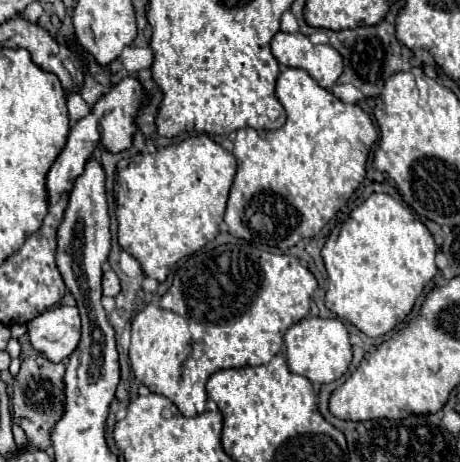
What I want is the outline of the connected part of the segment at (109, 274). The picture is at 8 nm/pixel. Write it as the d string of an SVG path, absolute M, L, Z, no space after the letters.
M113 269L105 271L105 273L103 273L103 295L115 297L119 291L121 291L121 287L119 287L119 279L117 279L115 271L113 271Z

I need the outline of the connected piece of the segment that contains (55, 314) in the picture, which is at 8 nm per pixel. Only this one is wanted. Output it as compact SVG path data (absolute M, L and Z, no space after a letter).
M55 307L47 309L31 323L27 323L27 333L31 345L43 353L49 361L59 363L75 351L81 339L79 331L79 311L77 307Z

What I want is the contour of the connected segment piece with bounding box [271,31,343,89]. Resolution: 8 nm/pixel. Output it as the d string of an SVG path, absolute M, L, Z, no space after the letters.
M279 31L271 39L273 57L287 67L305 69L323 89L331 89L343 73L343 57L331 45L313 45L301 33Z

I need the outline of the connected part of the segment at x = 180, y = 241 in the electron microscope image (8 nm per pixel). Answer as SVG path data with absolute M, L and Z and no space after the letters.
M195 135L183 139L179 145L169 145L153 155L133 155L121 159L115 173L115 193L117 193L117 223L119 223L119 247L133 255L147 277L165 281L169 269L181 259L215 239L219 225L225 215L225 203L229 189L233 185L237 161L221 145L211 141L207 135Z

